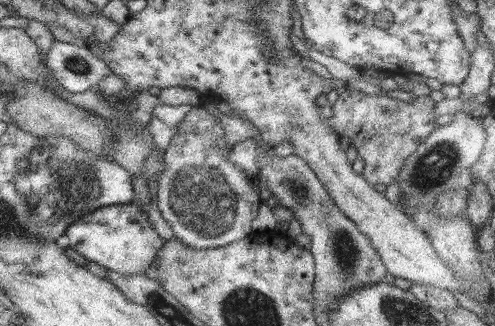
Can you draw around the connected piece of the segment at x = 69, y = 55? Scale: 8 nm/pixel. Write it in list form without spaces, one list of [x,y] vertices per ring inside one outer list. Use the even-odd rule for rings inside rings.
[[[54,40],[46,53],[46,63],[67,91],[83,93],[94,89],[98,83],[112,74],[109,66],[87,46],[77,46]]]

